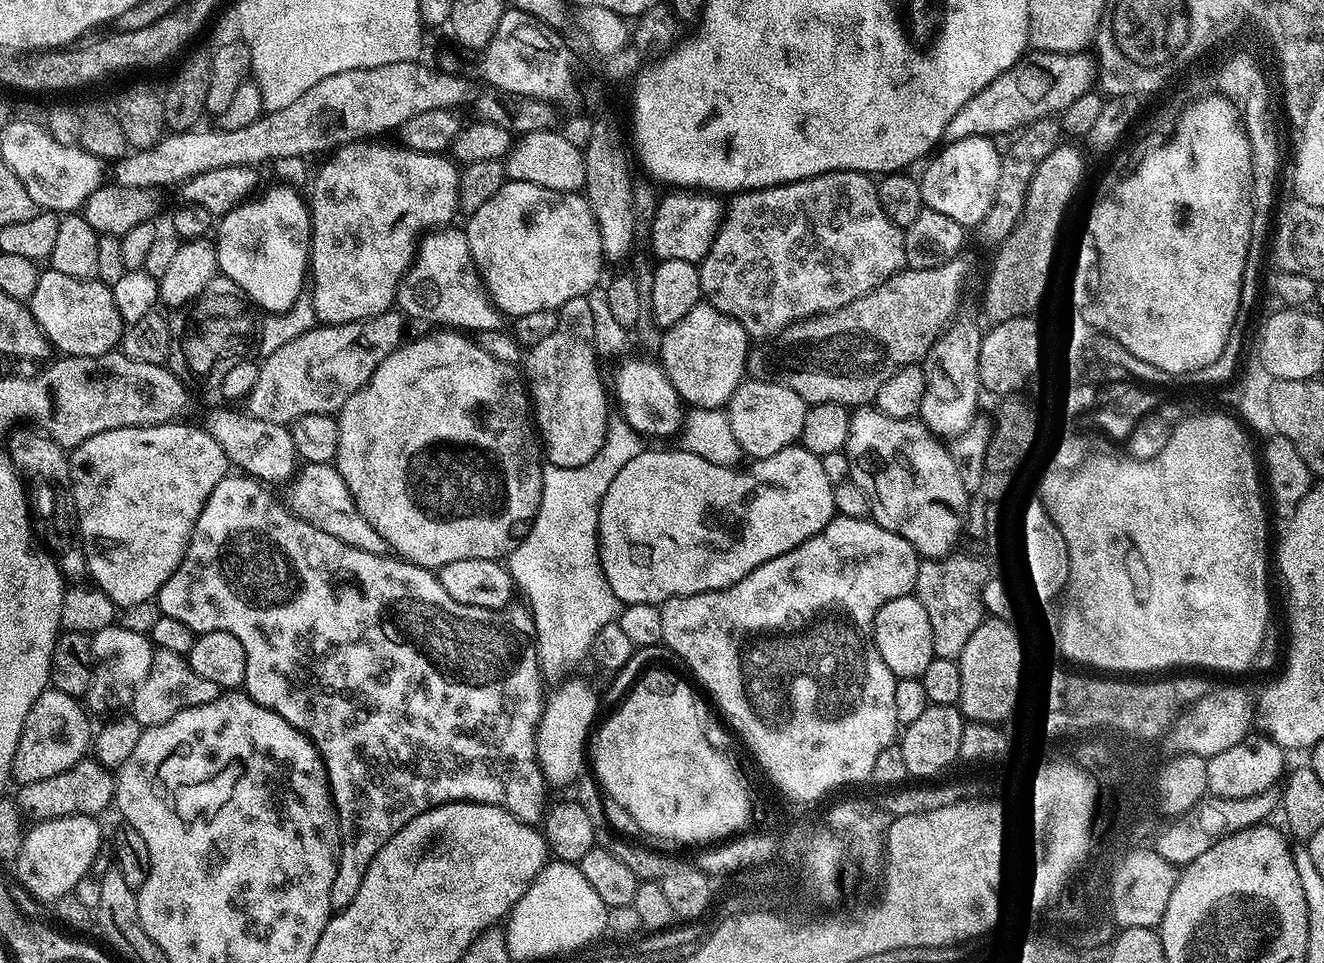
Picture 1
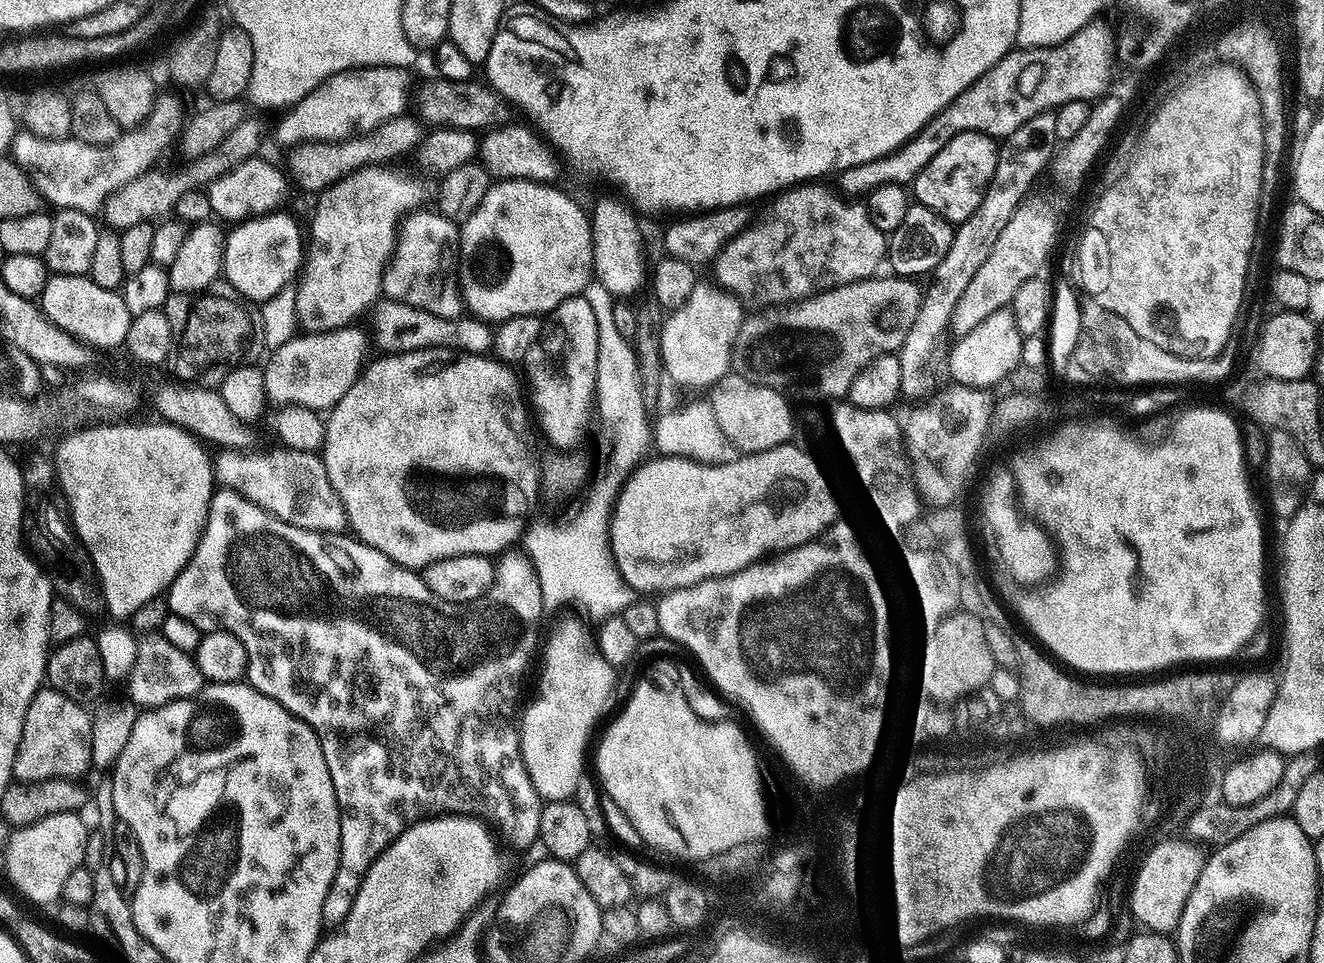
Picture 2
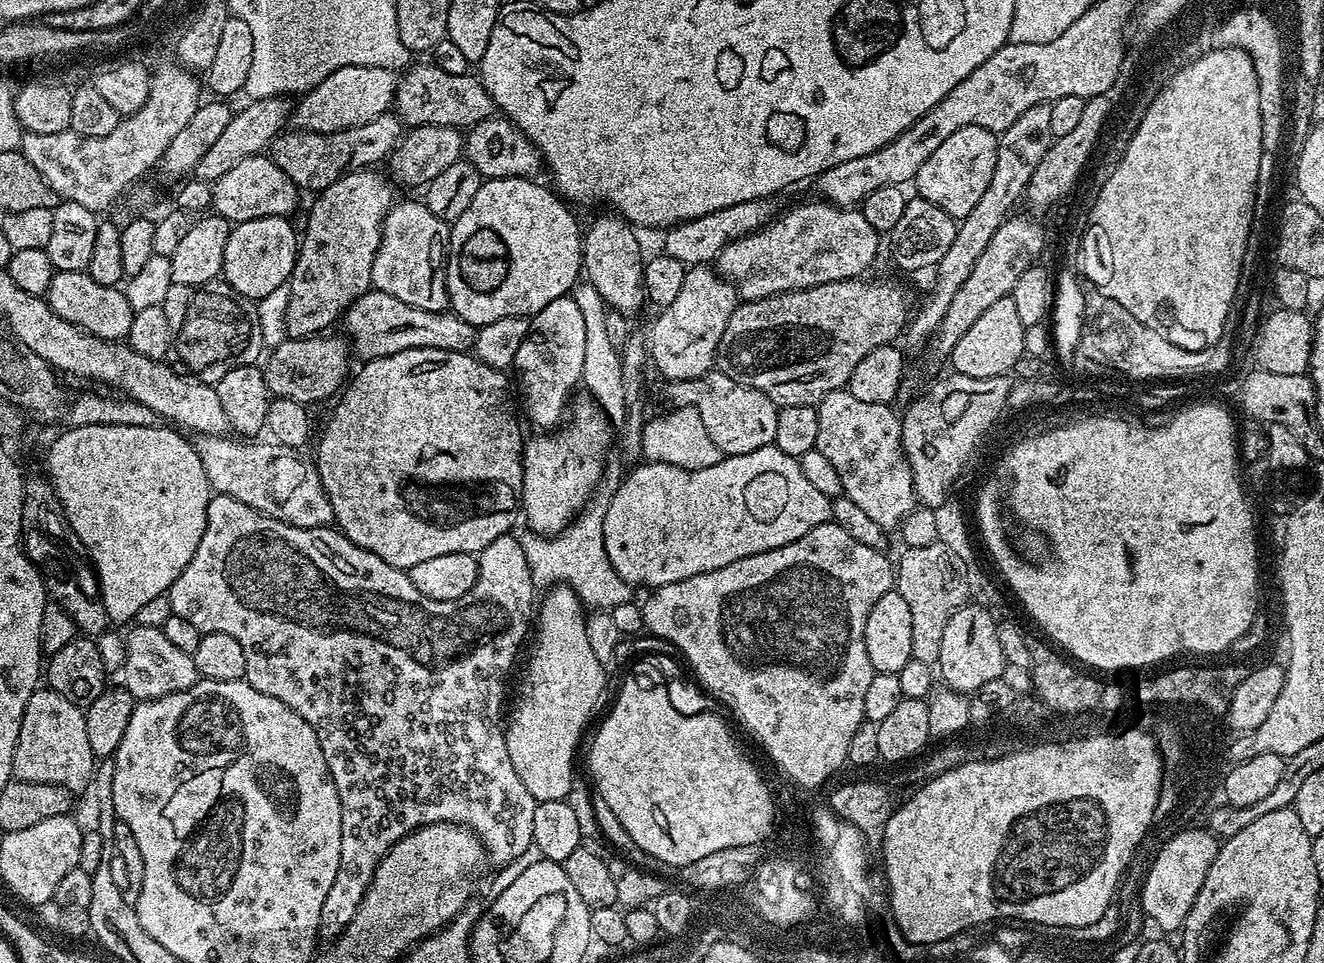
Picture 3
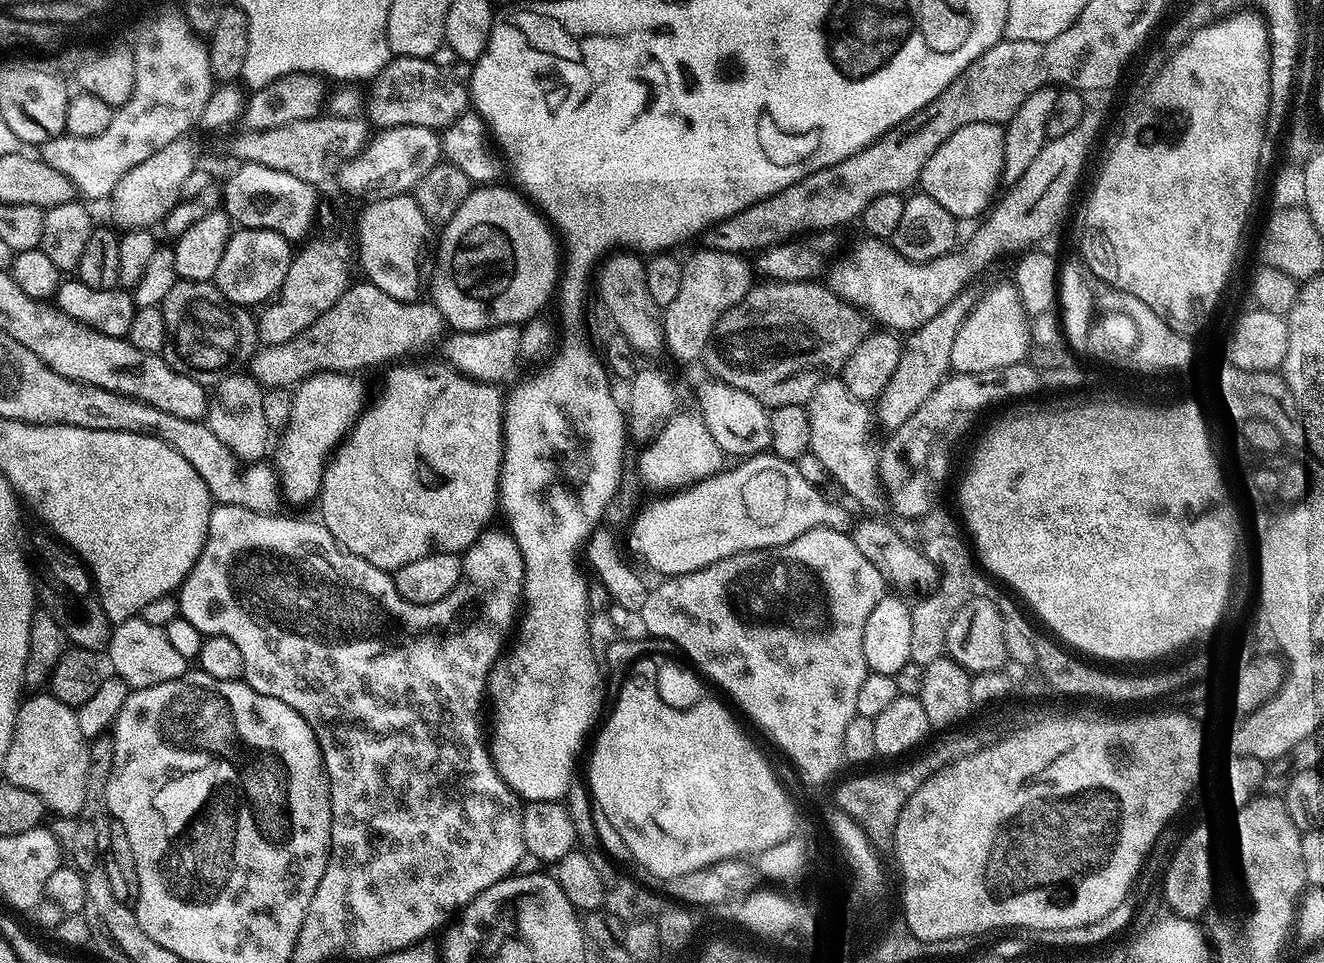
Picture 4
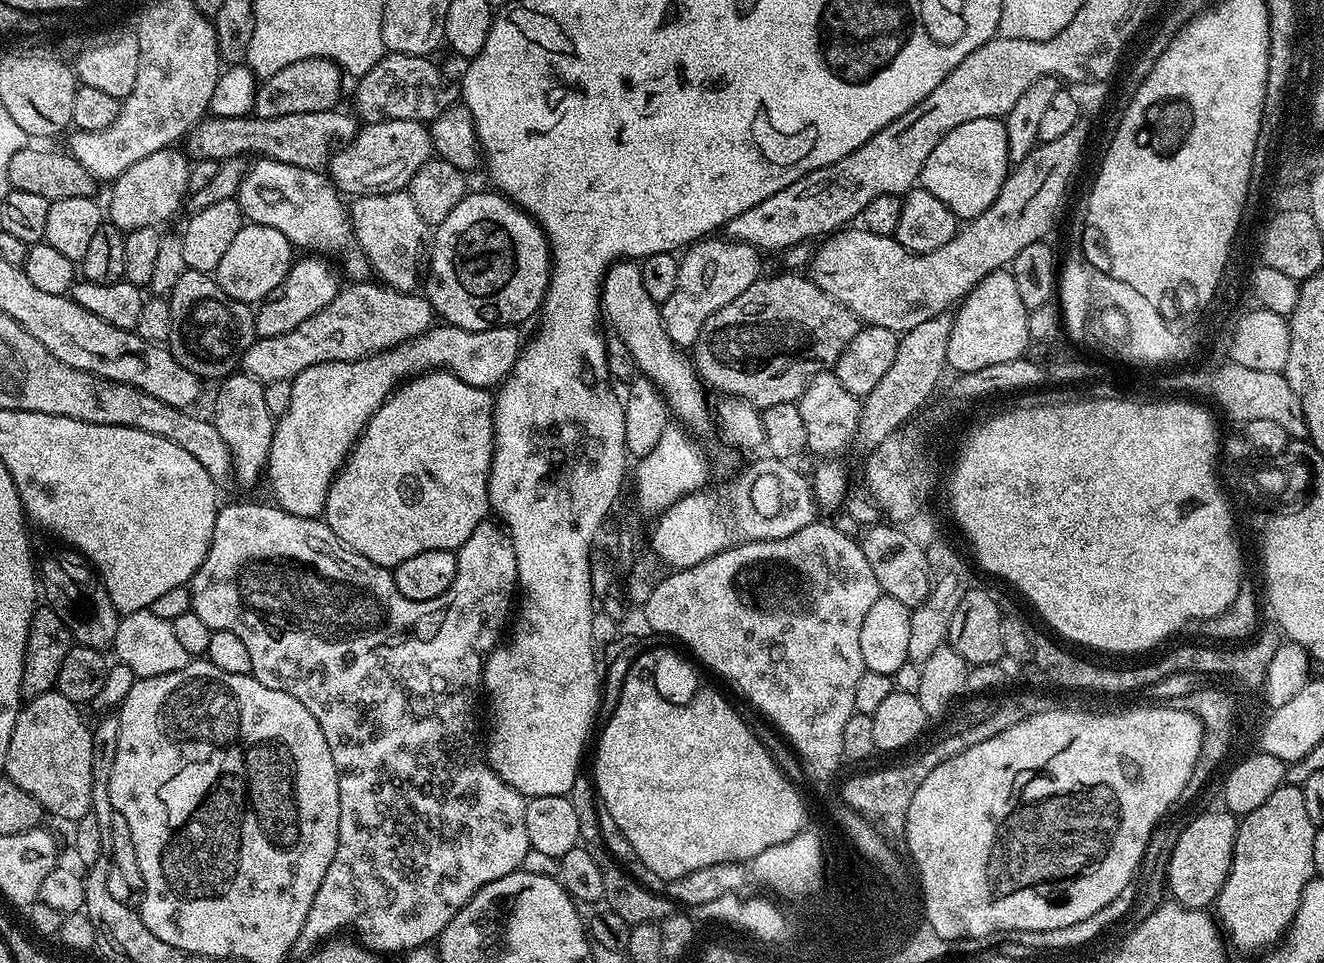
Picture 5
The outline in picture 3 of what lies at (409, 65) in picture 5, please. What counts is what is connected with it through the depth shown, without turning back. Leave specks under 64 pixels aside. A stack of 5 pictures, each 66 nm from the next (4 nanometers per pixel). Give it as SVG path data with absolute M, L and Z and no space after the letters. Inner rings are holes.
M420 64L417 68L411 68L396 82L394 112L405 125L421 128L429 124L464 130L493 115L492 96L475 75L463 76L460 72L447 72L446 69L435 68L432 64Z

